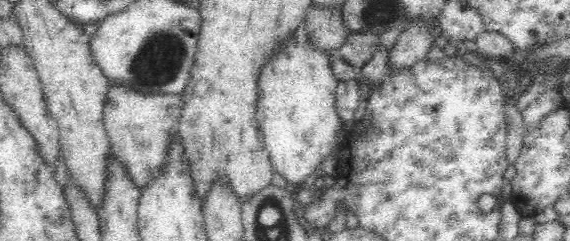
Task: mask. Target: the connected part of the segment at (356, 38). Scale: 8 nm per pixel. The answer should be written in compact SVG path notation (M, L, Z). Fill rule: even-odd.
M353 31L337 49L336 55L349 64L361 68L373 51L381 45L379 37L380 35L373 32Z

